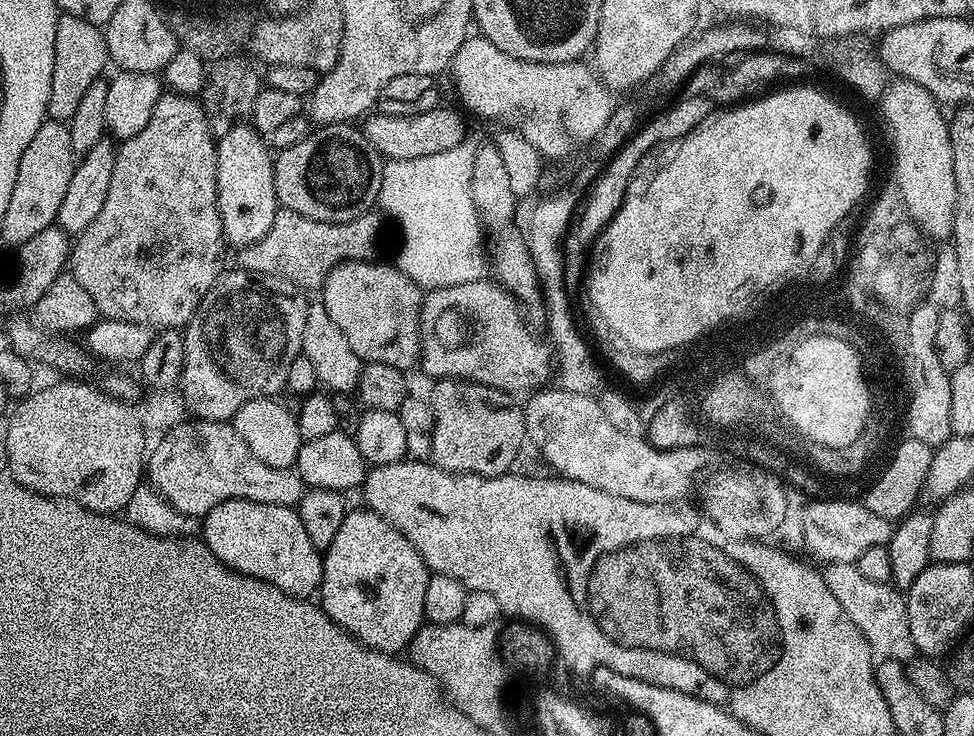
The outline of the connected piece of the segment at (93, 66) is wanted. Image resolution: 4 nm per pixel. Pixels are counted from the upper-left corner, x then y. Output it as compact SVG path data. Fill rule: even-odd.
M61 15L54 30L54 74L50 82L48 116L61 122L71 120L74 110L78 110L78 105L86 95L86 90L90 90L92 83L105 75L104 67L109 67L109 64L103 31L77 16Z

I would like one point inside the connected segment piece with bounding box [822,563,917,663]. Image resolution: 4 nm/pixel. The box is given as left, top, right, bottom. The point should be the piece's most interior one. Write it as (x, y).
(879, 610)

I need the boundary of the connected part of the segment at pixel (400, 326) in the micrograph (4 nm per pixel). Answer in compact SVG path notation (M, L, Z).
M348 260L332 268L322 285L322 303L363 363L383 362L408 372L419 363L422 290L395 263L376 263Z

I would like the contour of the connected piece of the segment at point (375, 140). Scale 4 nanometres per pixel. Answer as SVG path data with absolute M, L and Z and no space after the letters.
M437 106L426 110L426 114L413 116L372 114L363 121L362 131L364 137L379 150L385 161L426 158L426 154L442 154L454 146L465 143L466 140L463 118L454 109L444 107Z

